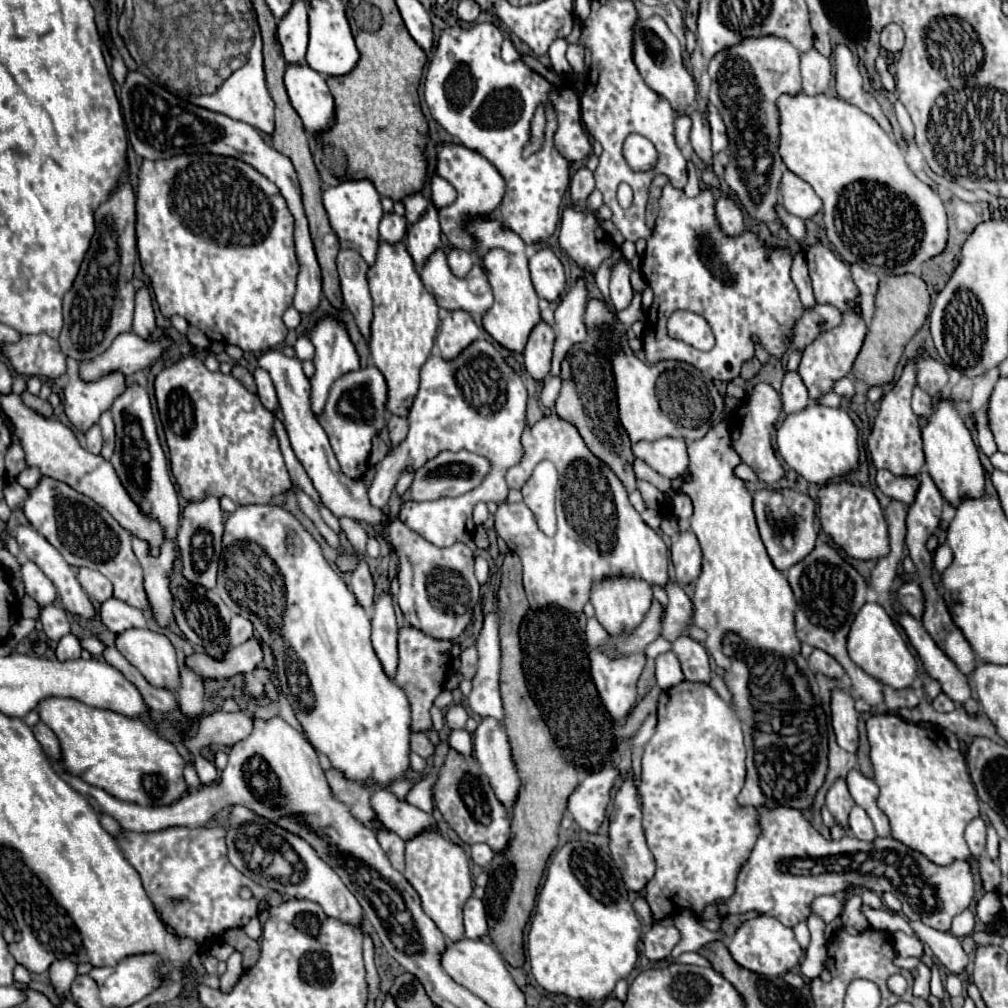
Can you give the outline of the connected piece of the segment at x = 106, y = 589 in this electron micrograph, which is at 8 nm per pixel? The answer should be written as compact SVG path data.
M81 567L79 573L77 573L77 579L79 579L79 585L83 587L83 591L89 597L93 597L95 601L103 603L105 599L113 597L113 585L111 585L111 581L107 577L103 577L99 571Z

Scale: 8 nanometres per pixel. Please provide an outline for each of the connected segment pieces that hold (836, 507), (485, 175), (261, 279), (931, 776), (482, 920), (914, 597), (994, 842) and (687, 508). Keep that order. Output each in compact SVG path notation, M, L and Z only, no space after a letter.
M851 481L827 483L819 489L819 521L825 535L833 539L849 557L861 561L877 561L889 555L889 529L875 493Z
M437 143L437 175L443 177L445 181L449 181L455 191L457 191L457 199L439 209L439 221L441 221L441 231L447 235L447 239L451 241L453 247L465 249L469 253L473 253L473 239L463 233L463 221L475 215L489 215L493 213L501 199L503 199L503 191L505 191L505 181L501 177L501 173L497 171L497 167L493 167L483 155L479 155L477 151L459 145L459 143Z
M179 155L163 161L143 161L139 169L139 187L137 187L137 247L141 251L139 259L143 265L143 271L151 277L151 287L155 293L155 299L159 303L159 309L165 317L181 315L191 325L199 327L211 341L219 343L231 343L241 347L243 351L261 351L263 347L273 347L285 341L287 327L283 323L283 313L293 305L295 295L295 281L299 275L299 263L293 243L293 215L279 193L277 185L271 183L267 177L263 177L257 169L251 165L231 159L231 157L219 157L219 155Z
M893 713L869 717L867 735L871 745L873 781L879 787L877 803L889 817L891 835L903 845L921 851L937 865L971 859L963 831L979 817L979 799L965 757L959 751L951 751L945 739L931 729L909 723Z
M469 897L463 907L463 925L465 937L479 939L487 933L486 909L483 900Z
M911 581L911 583L903 583L897 591L897 597L901 601L901 605L915 617L915 619L921 619L921 613L923 613L923 593L921 593L921 587L917 581Z
M989 825L987 829L987 855L997 861L997 855L999 855L999 837L995 833L995 829Z
M679 493L679 495L673 499L673 509L671 509L671 513L677 517L681 529L689 529L689 519L691 519L693 507L691 507L691 501L689 501L687 495Z

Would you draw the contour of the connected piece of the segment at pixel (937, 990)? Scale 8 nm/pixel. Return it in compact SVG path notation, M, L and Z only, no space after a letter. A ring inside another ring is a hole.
M933 965L931 968L931 981L930 981L930 992L932 995L939 997L942 1000L944 997L944 986L941 980L940 972L937 965Z

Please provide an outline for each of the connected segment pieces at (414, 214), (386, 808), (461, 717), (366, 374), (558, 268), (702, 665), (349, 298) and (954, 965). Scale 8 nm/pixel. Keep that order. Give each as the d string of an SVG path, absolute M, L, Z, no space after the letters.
M411 193L403 199L403 205L405 205L405 219L409 223L415 223L427 207L427 199L421 193Z
M377 783L371 785L371 807L377 819L405 841L427 827L435 827L435 819L429 813L397 799L391 791L385 791L385 787L377 787Z
M451 705L445 713L445 725L449 729L465 729L465 723L467 723L467 711L461 707L461 705Z
M367 365L359 371L341 375L329 393L325 413L319 417L325 433L329 435L331 447L341 463L341 471L351 479L361 479L365 463L371 453L371 441L387 423L387 383L375 365Z
M541 249L529 259L533 287L541 299L555 301L565 289L563 265L551 249Z
M681 635L673 643L673 651L681 661L683 673L687 681L699 681L709 683L711 669L709 669L709 655L701 643L691 639L689 635Z
M339 251L337 257L337 271L341 279L341 291L343 291L343 301L351 315L355 317L355 323L363 335L369 335L369 325L373 319L373 303L369 295L369 285L367 285L367 271L369 265L357 251Z
M909 921L911 929L915 931L915 935L931 947L933 955L937 957L937 961L941 965L945 965L947 971L951 973L961 973L969 961L967 953L961 949L961 941L953 935L953 933L945 933L945 931L937 931L931 929L927 925L923 925L921 921Z

